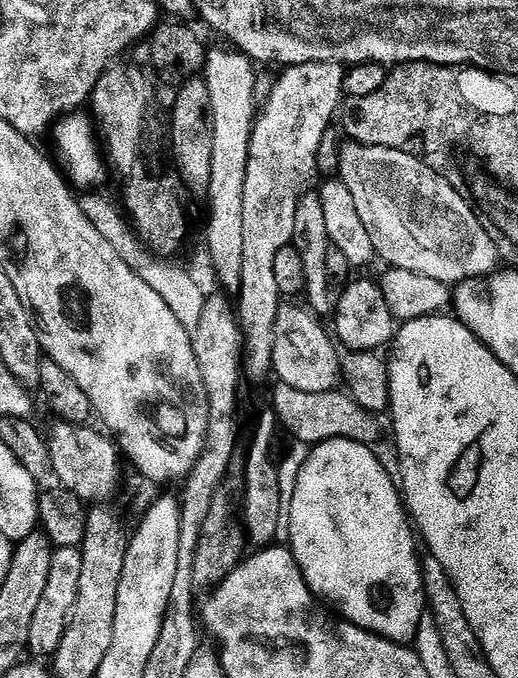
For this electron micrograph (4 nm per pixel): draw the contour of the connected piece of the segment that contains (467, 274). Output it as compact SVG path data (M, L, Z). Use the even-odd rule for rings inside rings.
M347 142L338 156L340 181L348 193L352 195L354 208L362 226L371 236L374 253L378 260L390 265L395 271L413 273L432 283L453 286L461 282L481 279L491 275L497 269L500 251L495 241L486 234L483 221L476 210L468 203L468 199L435 169L429 167L427 161L418 159L406 162L409 153L390 147L366 147L355 142ZM446 210L448 218L438 213Z

